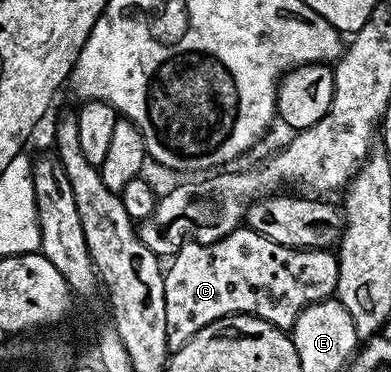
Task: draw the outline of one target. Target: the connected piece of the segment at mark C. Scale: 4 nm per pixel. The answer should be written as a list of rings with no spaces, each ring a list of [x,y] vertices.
[[[247,228],[230,232],[216,242],[187,242],[177,254],[171,255],[169,262],[172,263],[169,266],[167,263],[164,270],[164,291],[166,336],[168,349],[172,352],[181,350],[206,324],[231,314],[253,314],[256,318],[274,324],[279,330],[291,331],[292,325],[303,310],[310,304],[333,297],[338,284],[338,258],[331,249],[286,248],[282,244],[274,244],[274,240],[266,240],[266,236],[258,236],[258,232]]]

